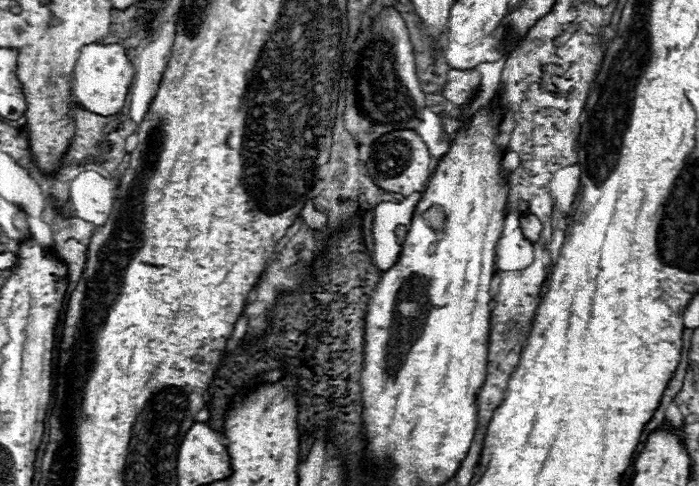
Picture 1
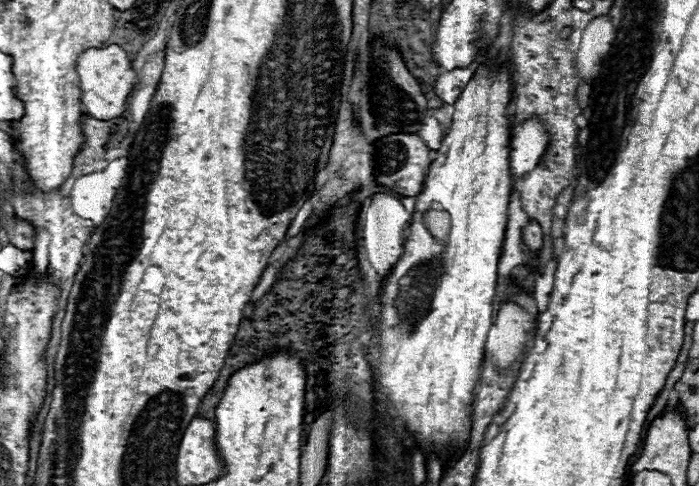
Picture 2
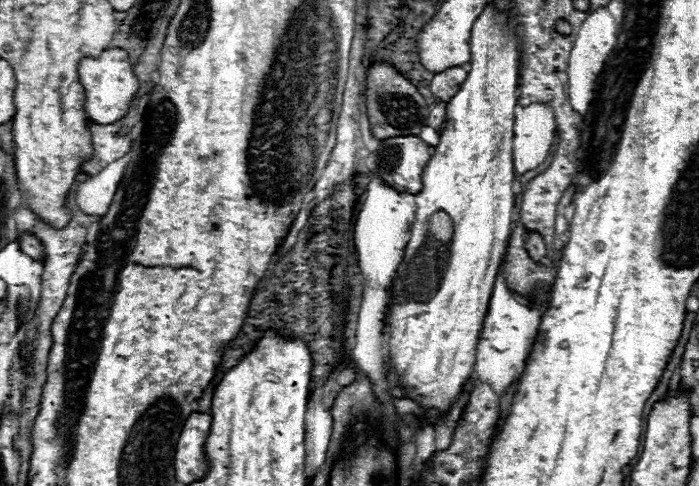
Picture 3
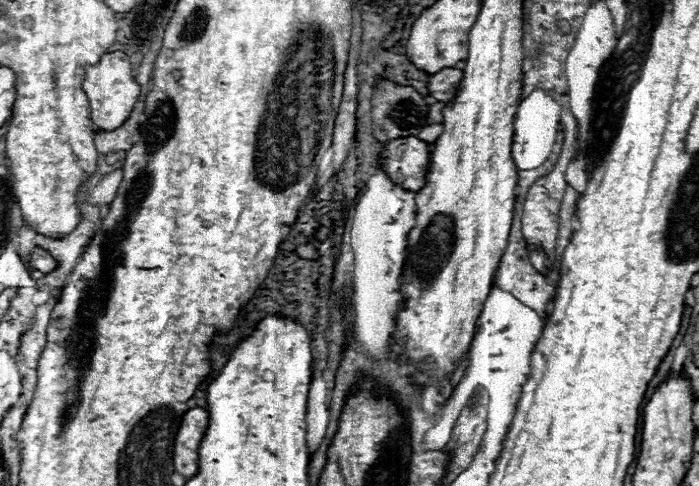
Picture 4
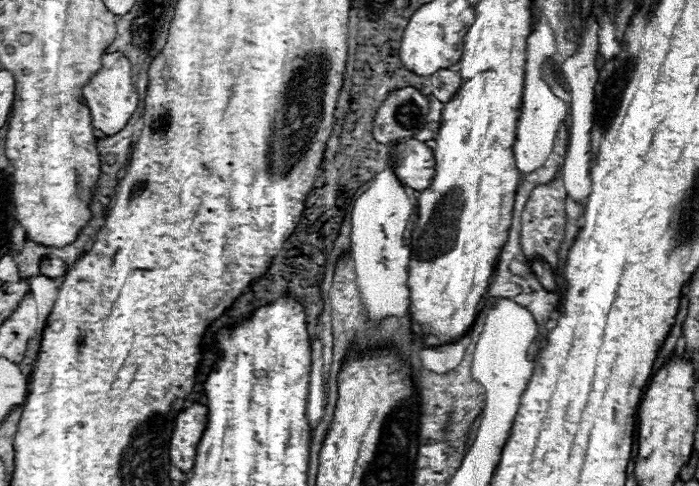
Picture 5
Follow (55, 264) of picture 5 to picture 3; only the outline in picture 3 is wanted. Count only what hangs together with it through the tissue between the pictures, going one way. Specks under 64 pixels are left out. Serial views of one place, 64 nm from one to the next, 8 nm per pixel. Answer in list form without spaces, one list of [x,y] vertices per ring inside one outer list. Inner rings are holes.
[[[30,234],[22,236],[20,248],[22,248],[24,254],[28,254],[28,256],[34,258],[34,260],[38,260],[38,258],[44,258],[44,260],[46,260],[46,256],[44,256],[44,246],[42,246],[34,236],[30,236]]]

